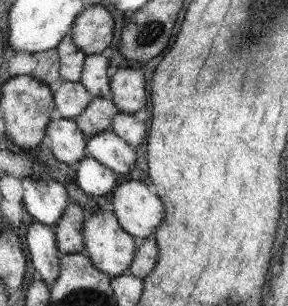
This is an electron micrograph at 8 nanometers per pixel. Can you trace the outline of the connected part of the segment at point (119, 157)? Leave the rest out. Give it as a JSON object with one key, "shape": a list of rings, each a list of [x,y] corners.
{"shape":[[[111,129],[87,137],[86,156],[97,159],[116,174],[128,173],[136,165],[135,146],[126,143]]]}

